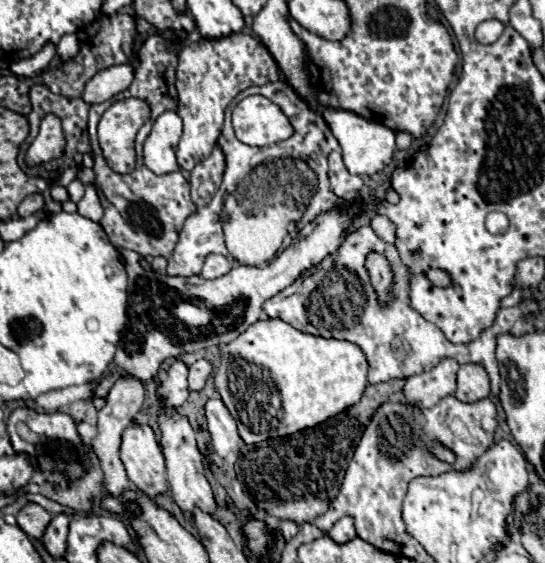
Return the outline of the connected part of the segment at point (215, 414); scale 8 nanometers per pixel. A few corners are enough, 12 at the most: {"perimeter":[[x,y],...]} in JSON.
{"perimeter":[[220,398],[204,406],[212,446],[224,458],[240,440]]}

